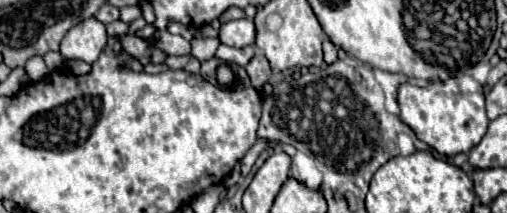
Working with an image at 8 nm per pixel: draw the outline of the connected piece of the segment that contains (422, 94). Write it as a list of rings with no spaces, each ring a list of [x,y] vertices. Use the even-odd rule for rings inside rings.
[[[452,76],[444,82],[416,84],[406,80],[398,84],[398,108],[400,120],[410,126],[418,140],[432,146],[442,156],[456,156],[460,152],[470,152],[486,134],[488,116],[484,108],[484,84],[476,82],[472,76]]]

